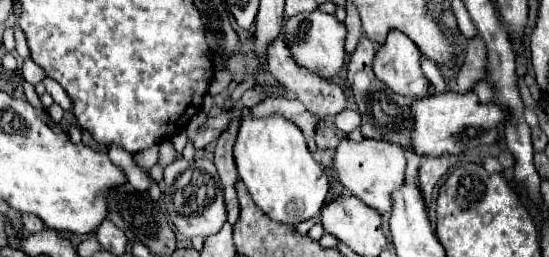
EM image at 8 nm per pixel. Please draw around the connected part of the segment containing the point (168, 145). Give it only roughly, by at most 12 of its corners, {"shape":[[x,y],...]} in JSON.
{"shape":[[163,140],[159,144],[159,162],[161,168],[165,168],[177,158],[171,140]]}

